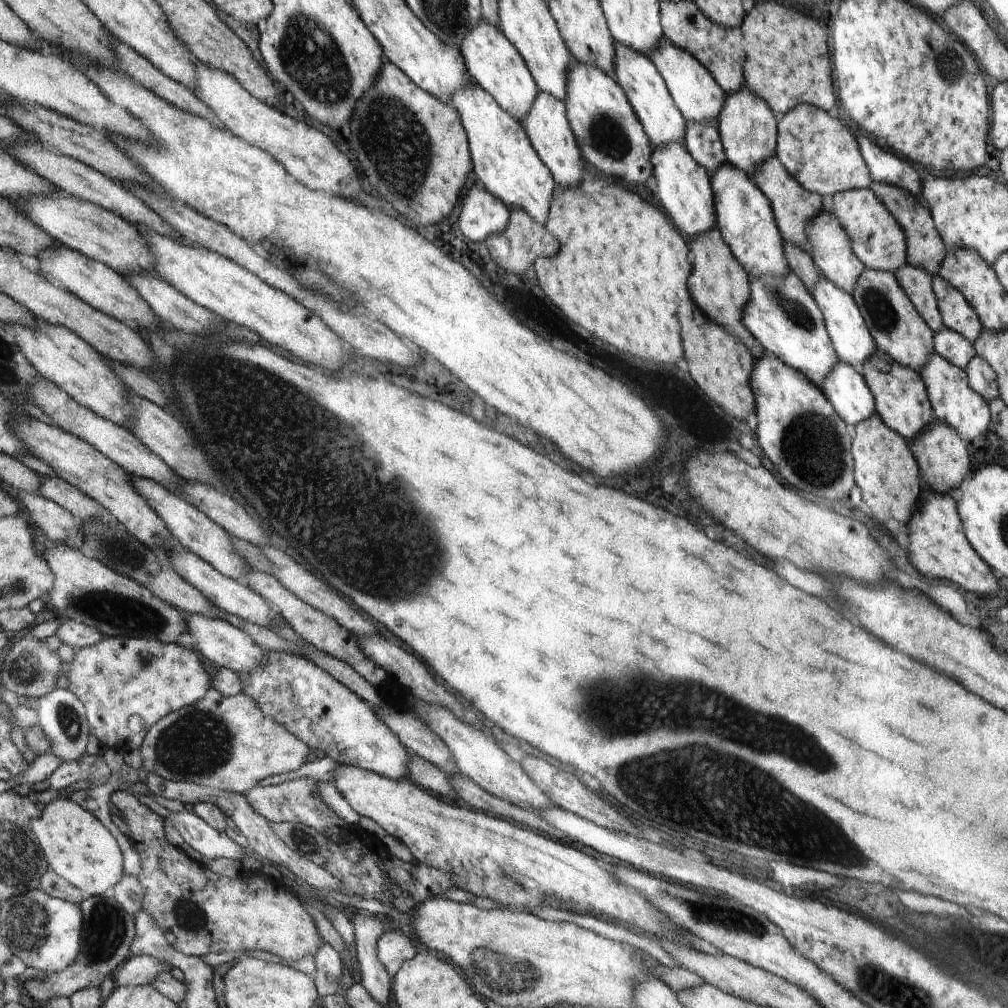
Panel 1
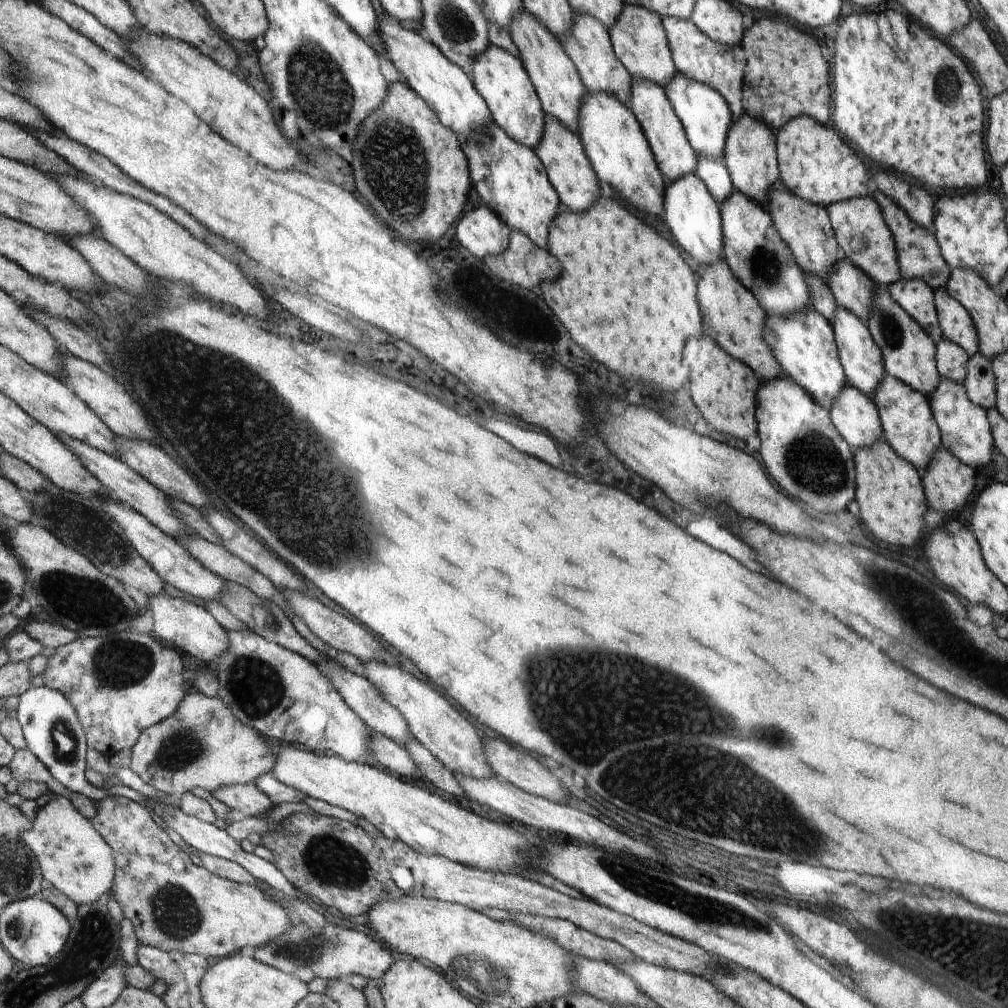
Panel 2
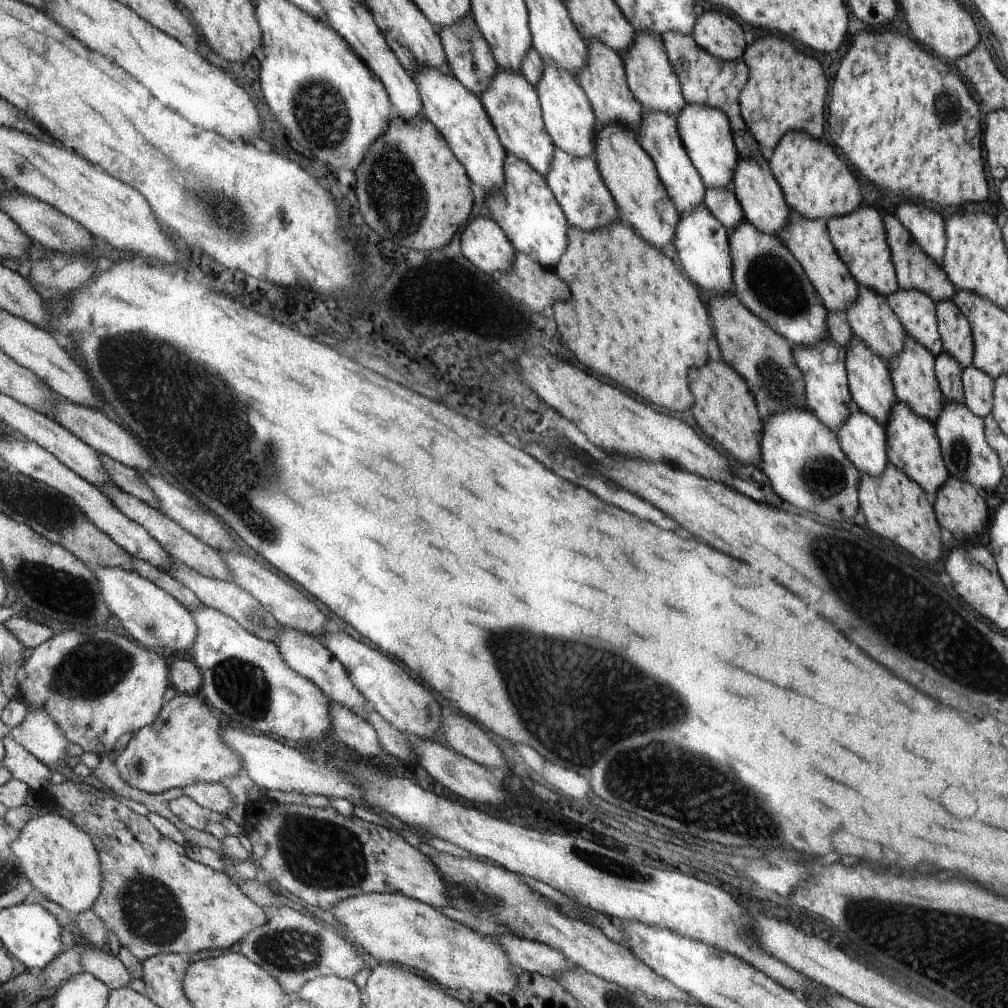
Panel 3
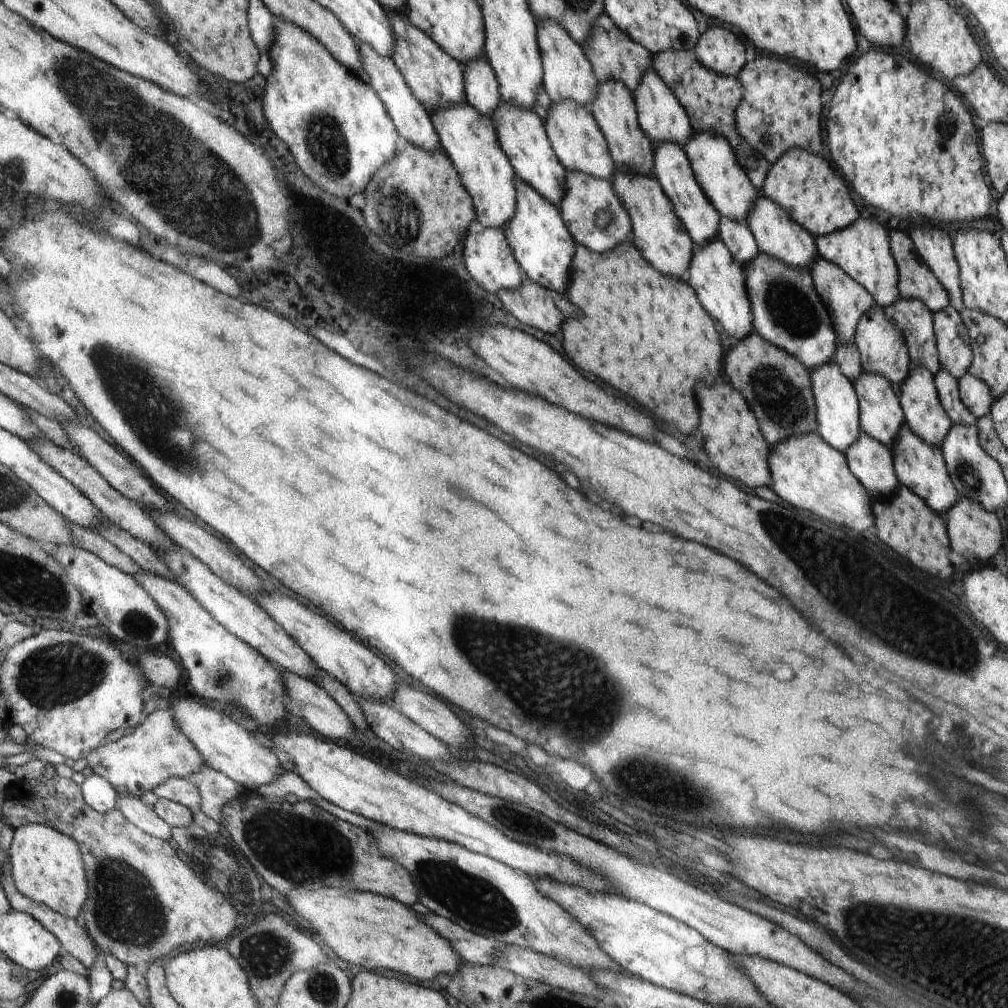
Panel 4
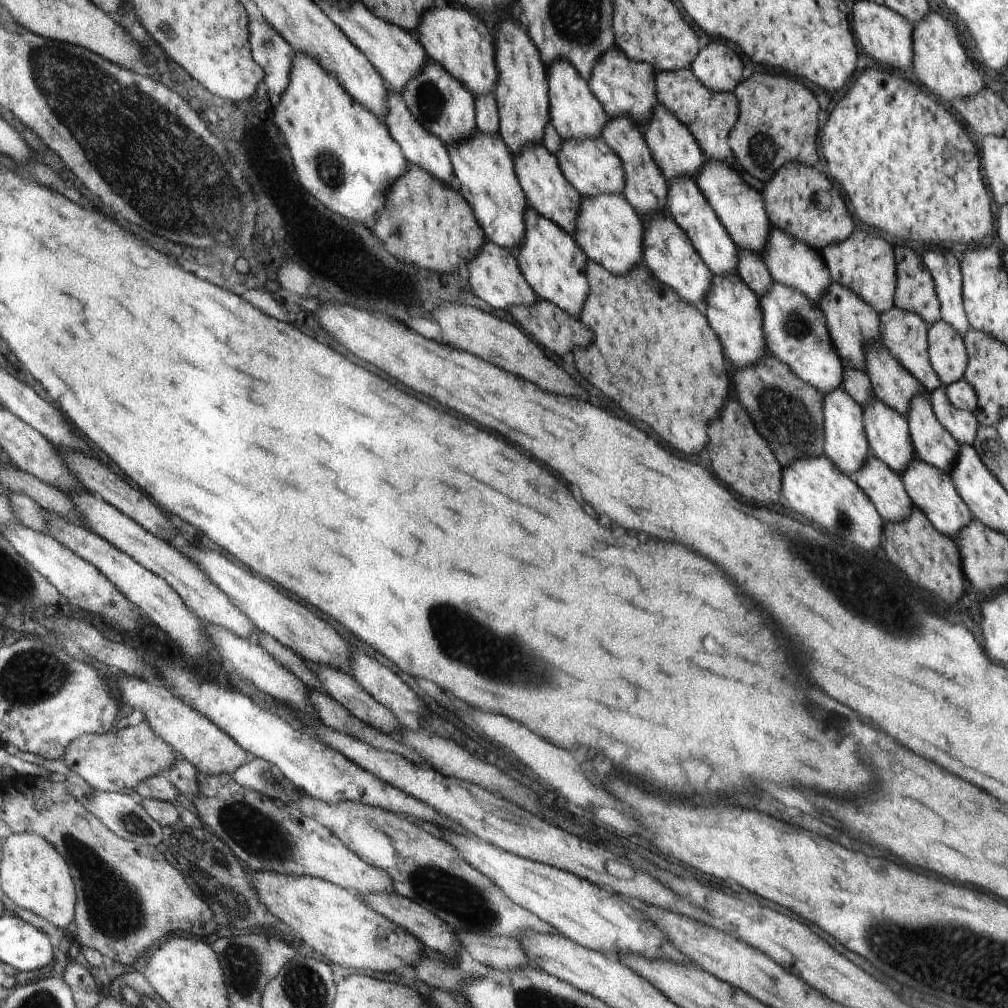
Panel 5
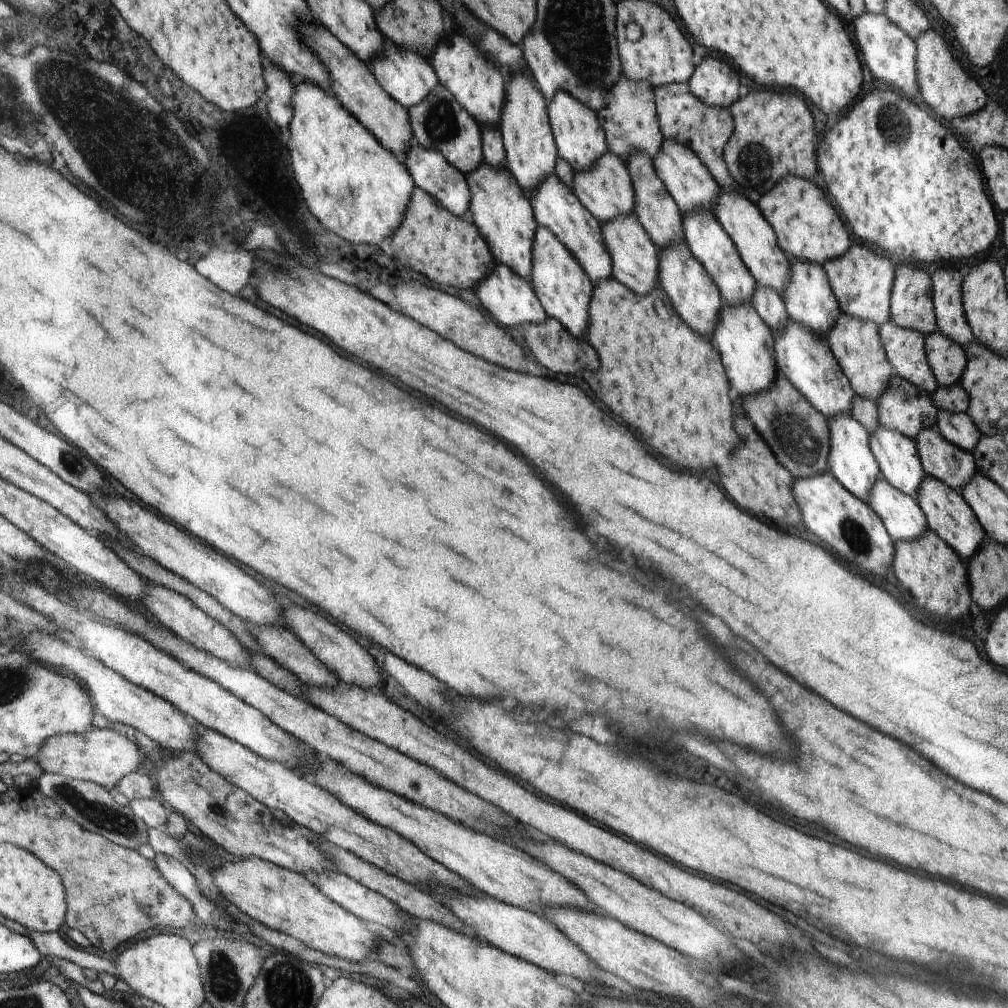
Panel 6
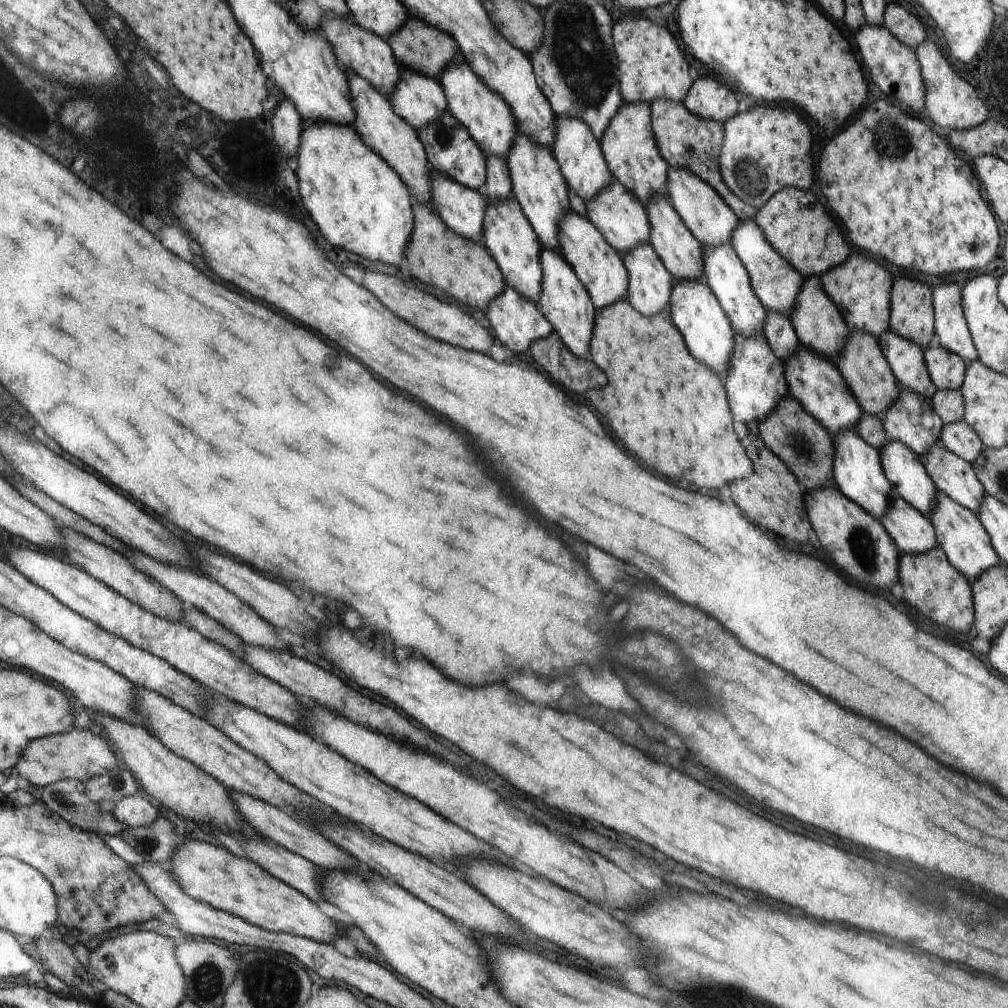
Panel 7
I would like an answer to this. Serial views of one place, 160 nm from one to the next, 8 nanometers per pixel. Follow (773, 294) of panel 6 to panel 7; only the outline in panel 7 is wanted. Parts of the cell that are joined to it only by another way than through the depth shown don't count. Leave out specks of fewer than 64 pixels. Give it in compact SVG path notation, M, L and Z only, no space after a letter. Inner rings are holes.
M768 310L762 333L768 339L769 345L774 346L777 357L782 358L783 361L788 361L802 347L792 319L786 314Z

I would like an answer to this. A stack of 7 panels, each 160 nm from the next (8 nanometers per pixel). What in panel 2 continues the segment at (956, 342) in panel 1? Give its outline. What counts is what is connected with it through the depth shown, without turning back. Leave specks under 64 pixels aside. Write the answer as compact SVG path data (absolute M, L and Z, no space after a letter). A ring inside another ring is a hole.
M940 339L935 352L935 363L942 377L962 383L967 373L969 354L957 344Z

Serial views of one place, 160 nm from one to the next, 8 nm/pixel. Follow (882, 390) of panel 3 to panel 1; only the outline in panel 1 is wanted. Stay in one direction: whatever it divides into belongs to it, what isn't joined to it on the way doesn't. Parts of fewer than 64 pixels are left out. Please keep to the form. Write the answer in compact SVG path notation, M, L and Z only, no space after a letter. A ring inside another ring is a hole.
M820 274L817 283L810 292L824 314L825 326L829 331L829 337L833 341L833 346L836 348L837 357L859 369L866 358L870 356L870 353L873 353L873 350L876 349L876 346L852 295L850 292L836 286L822 274Z

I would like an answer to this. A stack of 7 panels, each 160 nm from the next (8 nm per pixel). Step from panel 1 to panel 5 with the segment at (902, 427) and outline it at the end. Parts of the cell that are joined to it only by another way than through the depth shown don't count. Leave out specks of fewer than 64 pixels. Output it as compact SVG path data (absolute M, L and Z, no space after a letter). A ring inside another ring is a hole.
M915 454L909 464L910 466L901 474L901 479L913 506L918 507L928 517L931 525L939 533L950 537L957 544L957 536L968 526L973 516L966 503L960 498L950 474L916 458Z

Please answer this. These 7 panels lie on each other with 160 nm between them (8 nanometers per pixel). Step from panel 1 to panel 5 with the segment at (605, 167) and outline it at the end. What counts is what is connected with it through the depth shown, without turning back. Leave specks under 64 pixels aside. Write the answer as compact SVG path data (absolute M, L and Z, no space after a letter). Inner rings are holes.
M662 210L662 213L654 213L652 217L642 217L642 222L646 230L644 244L642 244L644 264L650 266L650 270L654 270L654 274L658 274L658 278L662 278L662 282L666 282L666 286L670 286L676 294L682 294L686 302L690 304L698 304L700 300L706 302L714 275L698 254L689 235L678 226L666 210Z

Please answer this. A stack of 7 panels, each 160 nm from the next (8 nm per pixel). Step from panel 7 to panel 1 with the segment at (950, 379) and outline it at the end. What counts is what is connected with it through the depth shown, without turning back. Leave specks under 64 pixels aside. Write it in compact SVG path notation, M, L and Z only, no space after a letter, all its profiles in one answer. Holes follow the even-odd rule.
M938 273L933 276L931 283L943 325L974 342L983 329L975 310L968 304L963 294Z

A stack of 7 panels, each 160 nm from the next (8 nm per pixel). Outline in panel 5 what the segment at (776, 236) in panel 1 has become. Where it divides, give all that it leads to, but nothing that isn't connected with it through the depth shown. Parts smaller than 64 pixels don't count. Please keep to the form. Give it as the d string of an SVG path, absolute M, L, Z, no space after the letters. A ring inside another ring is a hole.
M773 280L772 289L761 296L761 305L764 312L764 331L772 355L785 362L804 382L817 387L824 396L843 386L845 362L836 351L825 313L818 304L802 291Z

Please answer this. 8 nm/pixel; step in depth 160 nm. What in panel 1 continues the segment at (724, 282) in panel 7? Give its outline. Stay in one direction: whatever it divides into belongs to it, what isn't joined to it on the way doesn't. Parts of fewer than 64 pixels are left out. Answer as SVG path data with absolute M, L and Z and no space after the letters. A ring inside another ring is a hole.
M617 42L615 44L615 66L616 81L624 88L625 94L633 105L637 117L644 124L644 129L648 132L652 140L652 147L656 148L670 142L684 140L686 132L686 118L674 102L673 95L670 94L668 84L665 82L656 64L645 54Z

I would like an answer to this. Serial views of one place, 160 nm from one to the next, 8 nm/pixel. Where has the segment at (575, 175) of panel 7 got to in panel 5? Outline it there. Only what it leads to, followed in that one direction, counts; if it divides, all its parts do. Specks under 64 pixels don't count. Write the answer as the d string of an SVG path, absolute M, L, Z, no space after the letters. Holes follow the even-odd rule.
M566 59L550 65L549 87L552 123L562 140L601 136L608 124L608 115L593 93L589 82L572 62Z

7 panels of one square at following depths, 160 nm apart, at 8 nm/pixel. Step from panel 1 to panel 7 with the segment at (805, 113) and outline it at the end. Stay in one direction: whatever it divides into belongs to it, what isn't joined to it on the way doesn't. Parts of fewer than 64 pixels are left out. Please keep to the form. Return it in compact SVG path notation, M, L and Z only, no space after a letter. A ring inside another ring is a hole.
M786 188L782 194L773 196L757 210L753 219L765 231L768 241L805 279L820 277L850 256L850 246L846 244L840 228L832 222L832 218L826 214L826 208L810 192Z

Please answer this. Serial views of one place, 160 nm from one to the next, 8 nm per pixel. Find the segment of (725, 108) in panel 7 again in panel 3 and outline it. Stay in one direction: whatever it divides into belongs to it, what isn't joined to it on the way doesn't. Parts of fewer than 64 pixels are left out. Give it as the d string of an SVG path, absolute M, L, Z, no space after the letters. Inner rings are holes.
M706 10L691 35L711 55L725 61L738 60L746 48L740 24L716 10Z

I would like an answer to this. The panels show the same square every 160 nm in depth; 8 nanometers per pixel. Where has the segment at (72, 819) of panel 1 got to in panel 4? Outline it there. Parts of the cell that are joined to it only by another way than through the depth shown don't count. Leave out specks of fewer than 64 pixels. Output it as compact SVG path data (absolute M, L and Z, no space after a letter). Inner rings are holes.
M28 823L13 830L13 839L9 850L9 861L17 891L32 901L49 906L61 915L72 917L80 914L88 896L86 888L86 871L78 843L62 831L51 826L38 823Z

